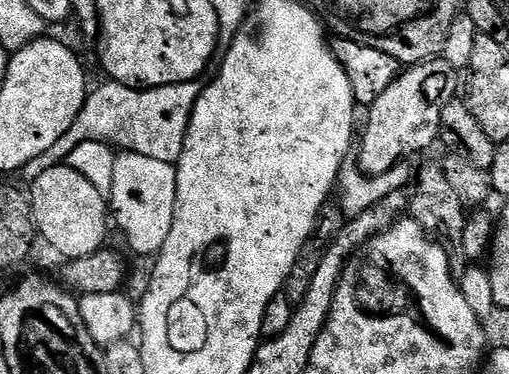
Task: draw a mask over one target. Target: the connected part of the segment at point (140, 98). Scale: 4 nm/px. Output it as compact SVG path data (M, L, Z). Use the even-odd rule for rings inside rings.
M111 80L87 93L85 103L72 126L44 154L36 156L18 172L26 184L31 184L46 169L61 165L80 143L106 142L121 151L153 157L172 165L179 162L185 147L189 118L197 96L203 90L199 81L182 84L139 88Z

